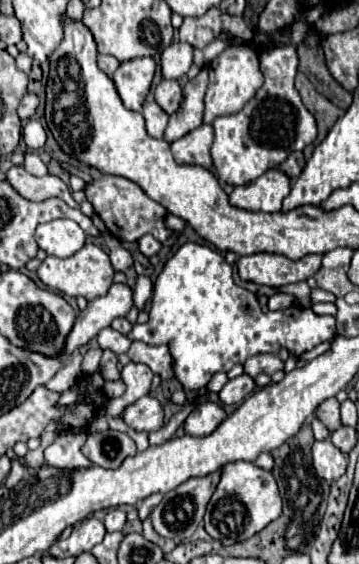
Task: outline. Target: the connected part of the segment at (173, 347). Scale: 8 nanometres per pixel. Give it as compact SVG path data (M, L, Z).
M185 243L163 267L153 285L149 321L135 325L127 337L147 345L167 345L173 357L175 379L185 391L207 387L219 371L259 353L277 353L285 347L297 357L335 337L335 317L315 315L305 307L263 313L255 293L235 285L233 269L221 253L207 245Z

